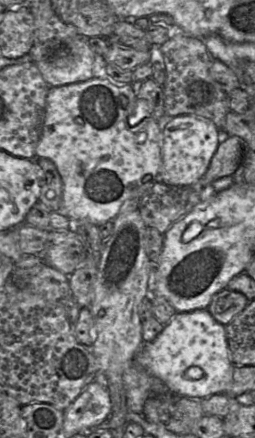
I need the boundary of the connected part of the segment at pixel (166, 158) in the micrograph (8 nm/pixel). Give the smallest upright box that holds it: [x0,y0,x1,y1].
[159,114,225,186]

